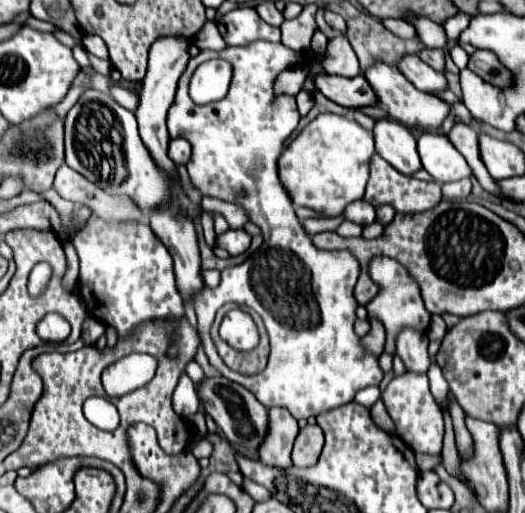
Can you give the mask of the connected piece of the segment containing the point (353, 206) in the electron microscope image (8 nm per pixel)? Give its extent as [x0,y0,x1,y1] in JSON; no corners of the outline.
[343,200,375,226]

